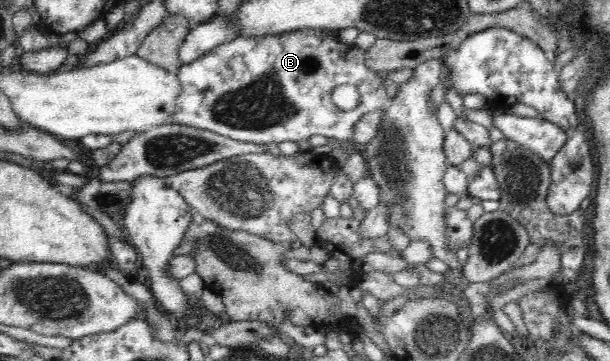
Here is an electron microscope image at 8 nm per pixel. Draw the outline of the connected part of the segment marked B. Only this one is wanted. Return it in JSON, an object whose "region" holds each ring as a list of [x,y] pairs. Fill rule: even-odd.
{"region":[[[303,28],[278,35],[236,38],[183,64],[177,71],[181,89],[176,99],[176,110],[167,122],[203,128],[226,138],[267,147],[286,140],[308,140],[314,135],[353,142],[358,120],[366,113],[381,110],[388,97],[382,80],[367,67],[365,51],[356,44],[348,46],[341,42],[338,31]],[[342,84],[356,86],[360,93],[358,106],[348,112],[336,108],[332,102],[334,88]]]}

